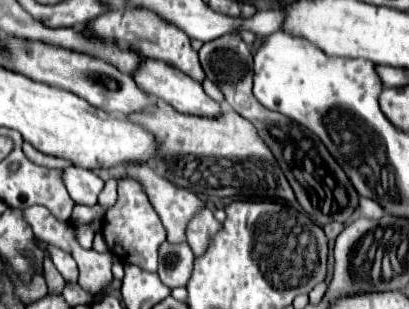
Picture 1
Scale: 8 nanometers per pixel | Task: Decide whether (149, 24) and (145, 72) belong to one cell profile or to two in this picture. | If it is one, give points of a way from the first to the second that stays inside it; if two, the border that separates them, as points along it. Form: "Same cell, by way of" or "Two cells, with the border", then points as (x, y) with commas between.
Two cells, with the border (112, 42), (119, 41), (120, 43), (125, 43), (128, 47), (138, 49), (140, 53), (143, 53), (143, 56), (171, 63), (185, 74)

